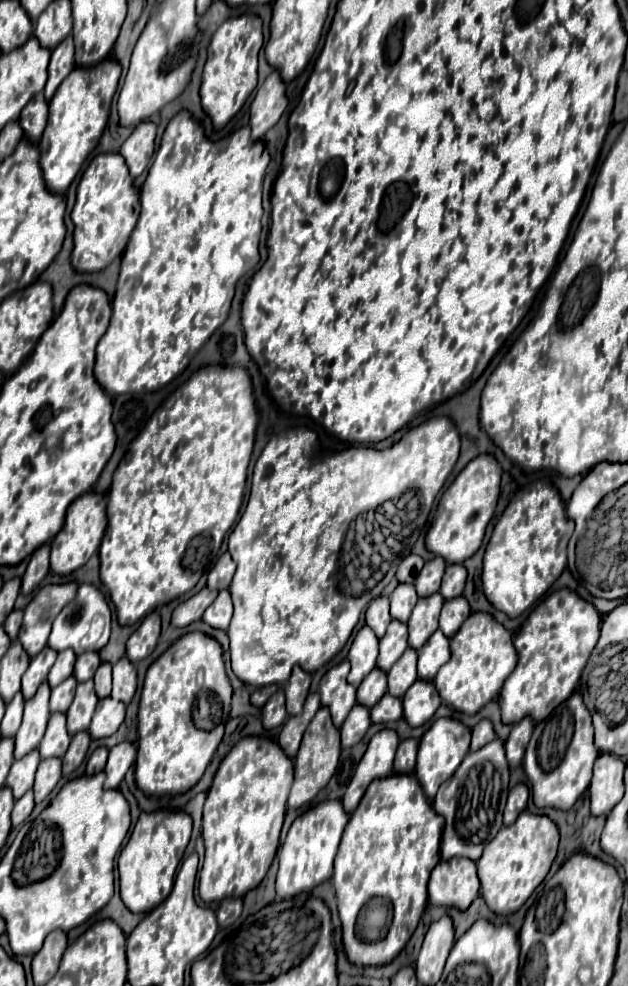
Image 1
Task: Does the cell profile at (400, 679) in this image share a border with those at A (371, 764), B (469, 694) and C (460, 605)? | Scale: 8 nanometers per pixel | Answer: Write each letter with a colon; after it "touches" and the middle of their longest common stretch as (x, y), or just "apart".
A: apart
B: apart
C: apart

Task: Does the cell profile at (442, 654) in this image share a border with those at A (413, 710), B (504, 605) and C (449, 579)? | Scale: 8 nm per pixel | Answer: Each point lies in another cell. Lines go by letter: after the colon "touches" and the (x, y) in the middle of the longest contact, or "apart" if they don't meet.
A: touches (424, 679)
B: apart
C: apart

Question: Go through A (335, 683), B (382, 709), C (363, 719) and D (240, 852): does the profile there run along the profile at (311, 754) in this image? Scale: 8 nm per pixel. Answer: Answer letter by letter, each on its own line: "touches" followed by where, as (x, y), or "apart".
A: touches (328, 710)
B: apart
C: touches (339, 739)
D: touches (288, 794)

